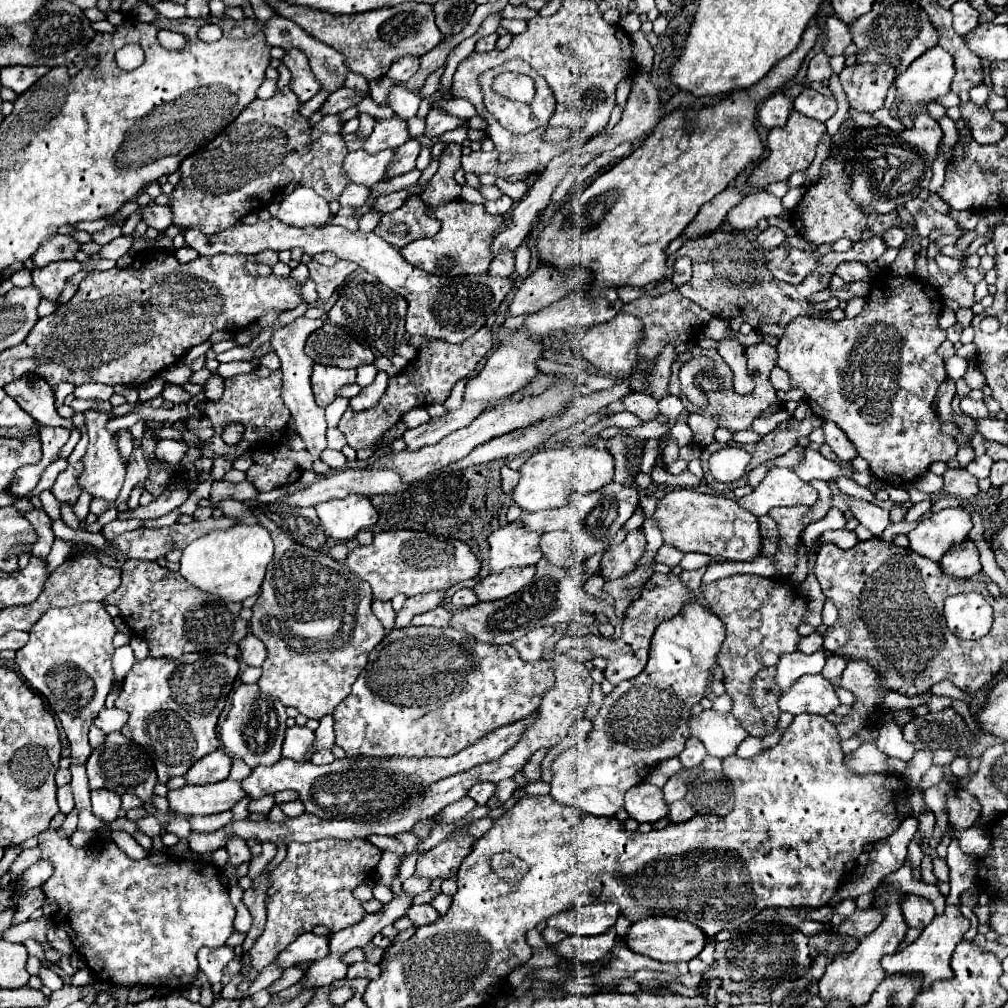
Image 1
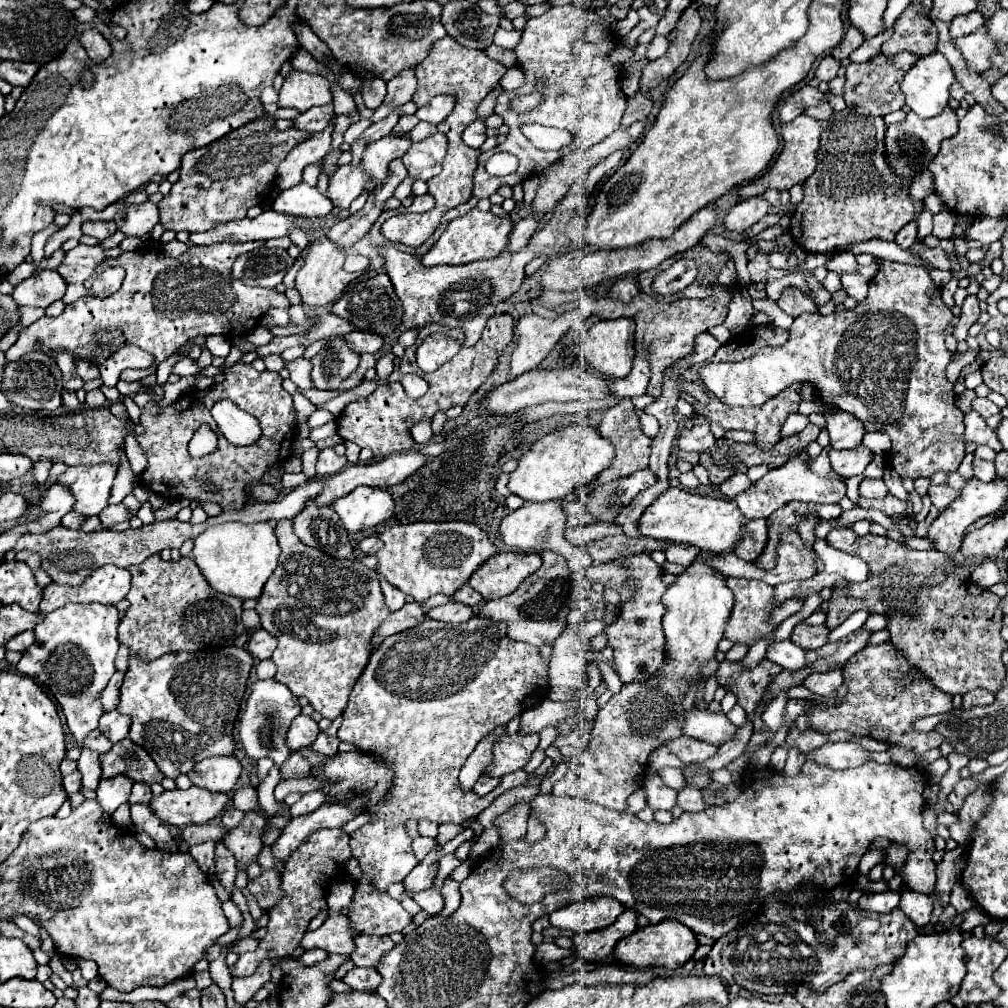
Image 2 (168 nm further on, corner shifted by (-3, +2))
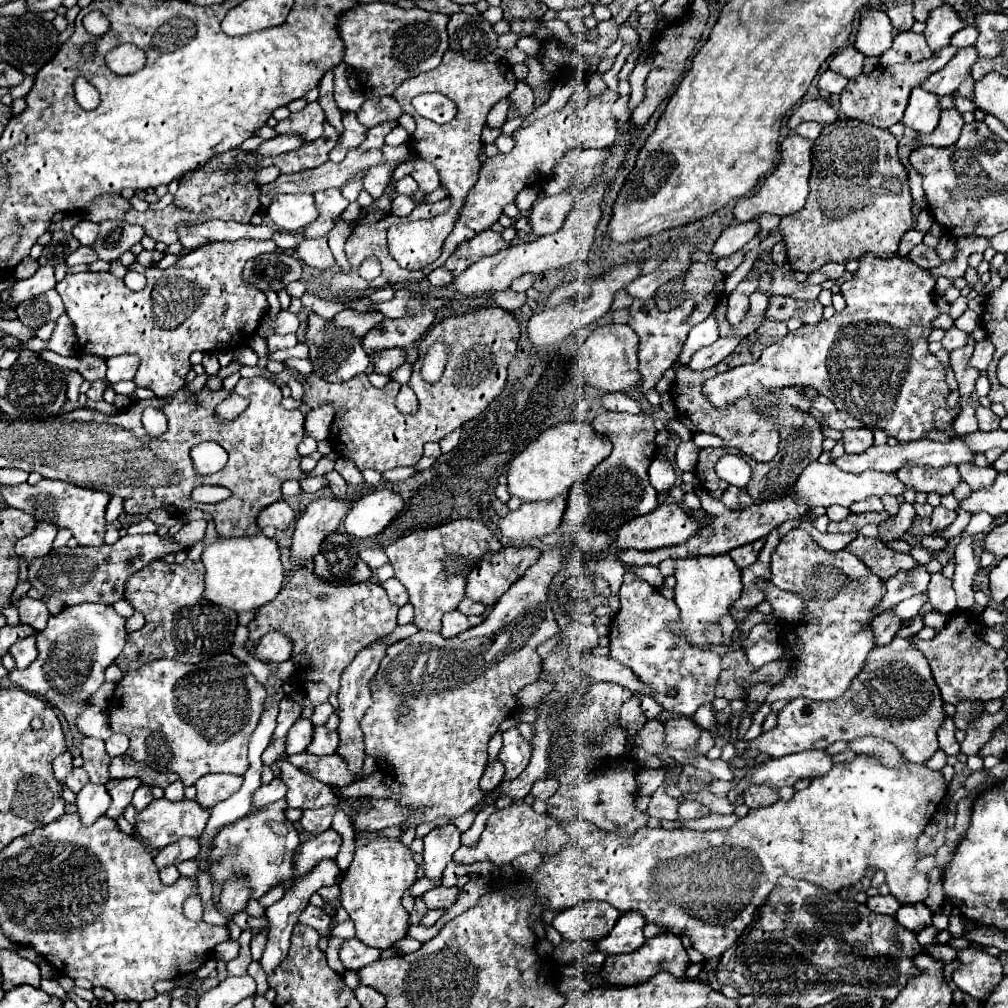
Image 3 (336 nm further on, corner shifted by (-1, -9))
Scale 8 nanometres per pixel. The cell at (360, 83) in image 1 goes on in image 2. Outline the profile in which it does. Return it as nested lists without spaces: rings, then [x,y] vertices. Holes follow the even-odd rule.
[[[380,77],[364,79],[364,83],[362,83],[362,97],[364,97],[364,105],[368,109],[380,107],[384,97],[386,97],[386,81],[380,79]]]

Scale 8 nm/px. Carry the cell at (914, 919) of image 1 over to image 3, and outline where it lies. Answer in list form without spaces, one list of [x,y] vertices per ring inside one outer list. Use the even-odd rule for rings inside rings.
[[[918,902],[918,904],[904,904],[898,912],[896,912],[896,920],[908,928],[910,932],[920,932],[922,928],[932,924],[932,910]]]

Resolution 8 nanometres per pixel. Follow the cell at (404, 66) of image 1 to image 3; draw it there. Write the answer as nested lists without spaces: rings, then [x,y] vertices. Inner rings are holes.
[[[388,120],[388,124],[378,124],[374,128],[368,130],[366,140],[362,142],[360,150],[368,150],[368,148],[382,148],[384,146],[384,136],[398,124],[398,120]]]

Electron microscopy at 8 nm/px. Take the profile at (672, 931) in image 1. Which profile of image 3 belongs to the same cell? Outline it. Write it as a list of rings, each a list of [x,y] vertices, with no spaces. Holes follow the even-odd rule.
[[[664,932],[664,934],[658,934],[658,936],[650,938],[650,940],[646,940],[644,946],[640,946],[632,954],[608,956],[604,966],[602,966],[602,978],[608,980],[610,984],[620,984],[620,986],[632,986],[632,984],[646,982],[648,978],[656,976],[658,972],[668,972],[668,974],[672,974],[676,978],[682,978],[688,964],[690,964],[690,960],[688,960],[688,954],[686,954],[686,950],[682,946],[680,936]]]

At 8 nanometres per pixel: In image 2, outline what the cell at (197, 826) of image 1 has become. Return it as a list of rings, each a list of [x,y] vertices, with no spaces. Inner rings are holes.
[[[228,809],[224,815],[222,815],[222,825],[226,825],[226,829],[234,829],[234,827],[238,827],[240,823],[242,823],[242,819],[244,819],[244,811],[240,811],[240,809]]]

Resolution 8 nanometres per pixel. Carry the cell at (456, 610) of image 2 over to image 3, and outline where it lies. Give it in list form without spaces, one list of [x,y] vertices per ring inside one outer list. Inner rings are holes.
[[[452,610],[452,612],[444,614],[440,634],[442,634],[444,638],[456,636],[456,634],[460,634],[460,632],[464,632],[464,630],[468,630],[468,628],[480,624],[480,620],[484,620],[484,618],[482,618],[482,616],[474,616],[474,618],[470,618],[470,616],[464,616],[464,614],[458,612],[458,610]]]

